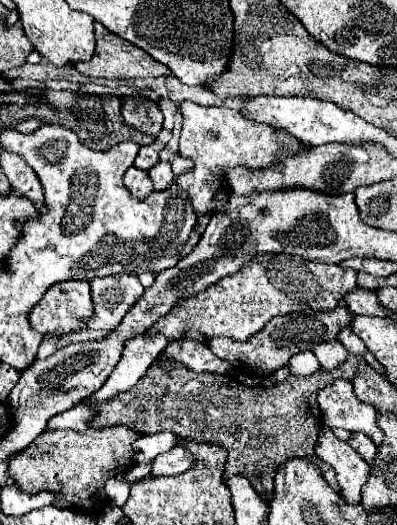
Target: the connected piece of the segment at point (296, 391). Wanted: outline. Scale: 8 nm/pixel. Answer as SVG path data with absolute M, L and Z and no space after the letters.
M349 354L347 360L333 370L319 368L305 378L289 376L283 384L271 388L247 388L239 386L231 376L195 372L181 364L173 364L167 372L155 362L131 390L95 406L97 416L91 420L91 428L123 424L139 434L167 430L179 434L183 440L223 444L229 452L229 464L223 476L243 474L269 506L273 498L273 478L281 464L289 458L319 460L313 452L321 430L321 414L317 408L319 390L337 378L353 380L359 364L361 358Z

